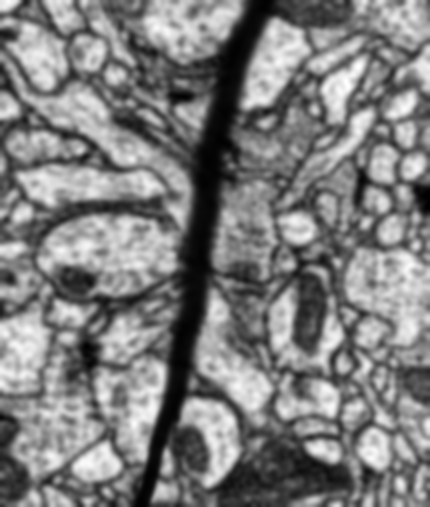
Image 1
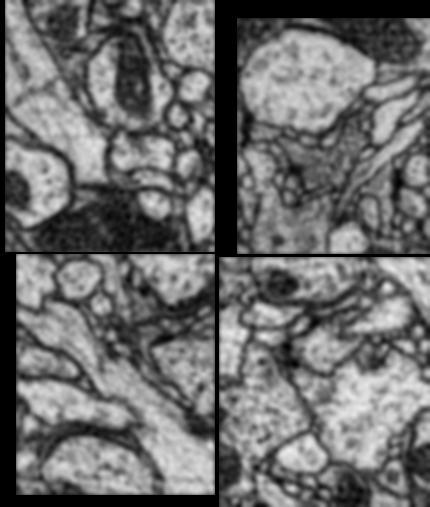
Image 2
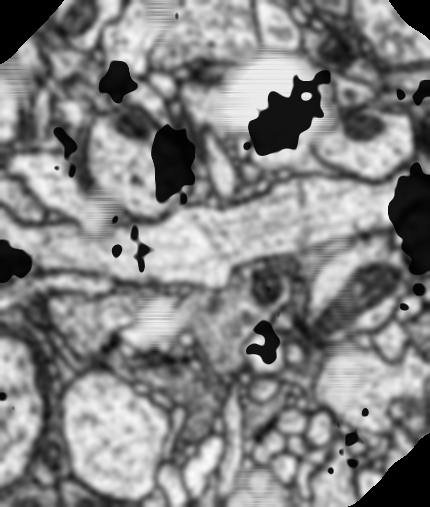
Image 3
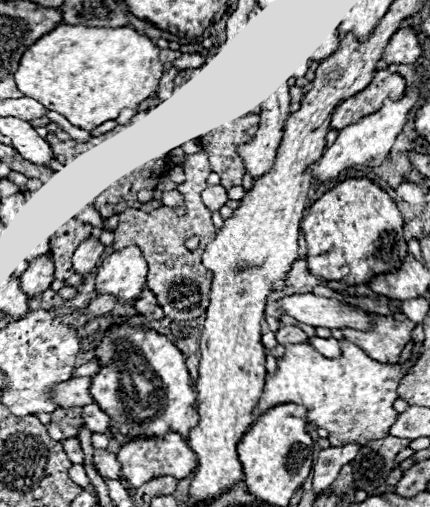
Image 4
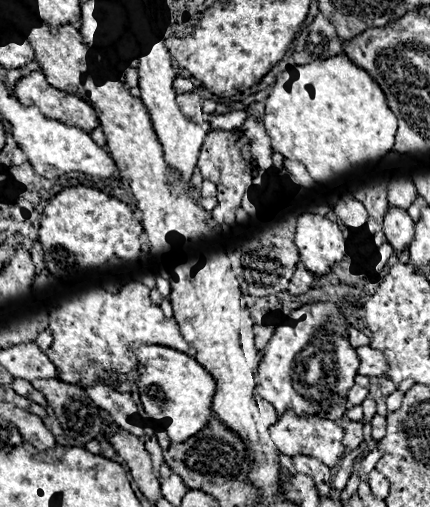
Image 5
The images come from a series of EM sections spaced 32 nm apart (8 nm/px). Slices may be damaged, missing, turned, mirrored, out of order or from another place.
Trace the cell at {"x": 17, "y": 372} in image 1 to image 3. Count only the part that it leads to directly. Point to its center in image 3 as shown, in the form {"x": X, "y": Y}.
{"x": 126, "y": 42}

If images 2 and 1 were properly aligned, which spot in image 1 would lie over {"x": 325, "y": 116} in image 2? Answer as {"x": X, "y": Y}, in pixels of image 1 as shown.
{"x": 260, "y": 95}

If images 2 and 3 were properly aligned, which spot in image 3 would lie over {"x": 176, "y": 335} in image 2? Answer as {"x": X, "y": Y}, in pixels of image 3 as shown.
{"x": 50, "y": 332}

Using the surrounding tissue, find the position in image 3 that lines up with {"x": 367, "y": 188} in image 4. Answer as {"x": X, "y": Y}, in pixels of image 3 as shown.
{"x": 92, "y": 158}

